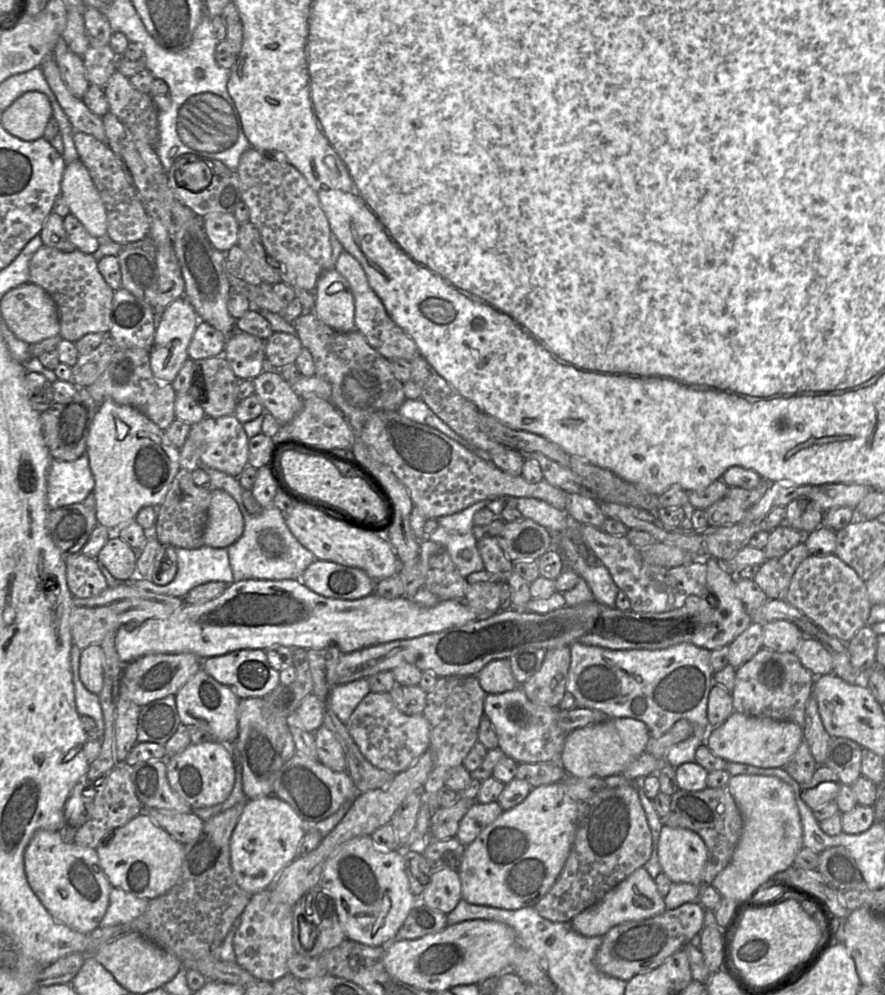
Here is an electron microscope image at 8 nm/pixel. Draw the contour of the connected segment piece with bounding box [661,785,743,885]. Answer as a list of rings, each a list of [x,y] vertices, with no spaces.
[[[728,785],[706,787],[699,791],[678,789],[672,796],[670,811],[661,818],[662,824],[672,828],[685,828],[697,833],[707,847],[707,861],[703,869],[703,884],[710,885],[729,864],[742,834],[743,819]]]

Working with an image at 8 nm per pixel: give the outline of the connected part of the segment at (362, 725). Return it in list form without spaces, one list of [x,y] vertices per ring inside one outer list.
[[[370,692],[366,695],[351,714],[346,728],[363,756],[372,765],[393,774],[410,768],[430,746],[429,723],[423,713],[412,716],[404,714],[395,706],[389,693]]]

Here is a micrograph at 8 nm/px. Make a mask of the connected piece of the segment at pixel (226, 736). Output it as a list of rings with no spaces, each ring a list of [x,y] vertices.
[[[202,668],[177,692],[176,707],[184,726],[195,726],[210,733],[215,741],[231,745],[238,736],[238,706],[235,692],[208,675]]]

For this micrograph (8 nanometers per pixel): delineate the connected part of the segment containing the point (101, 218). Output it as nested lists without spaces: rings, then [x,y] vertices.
[[[81,160],[66,164],[60,195],[75,216],[94,237],[107,238],[107,214],[101,196]]]

